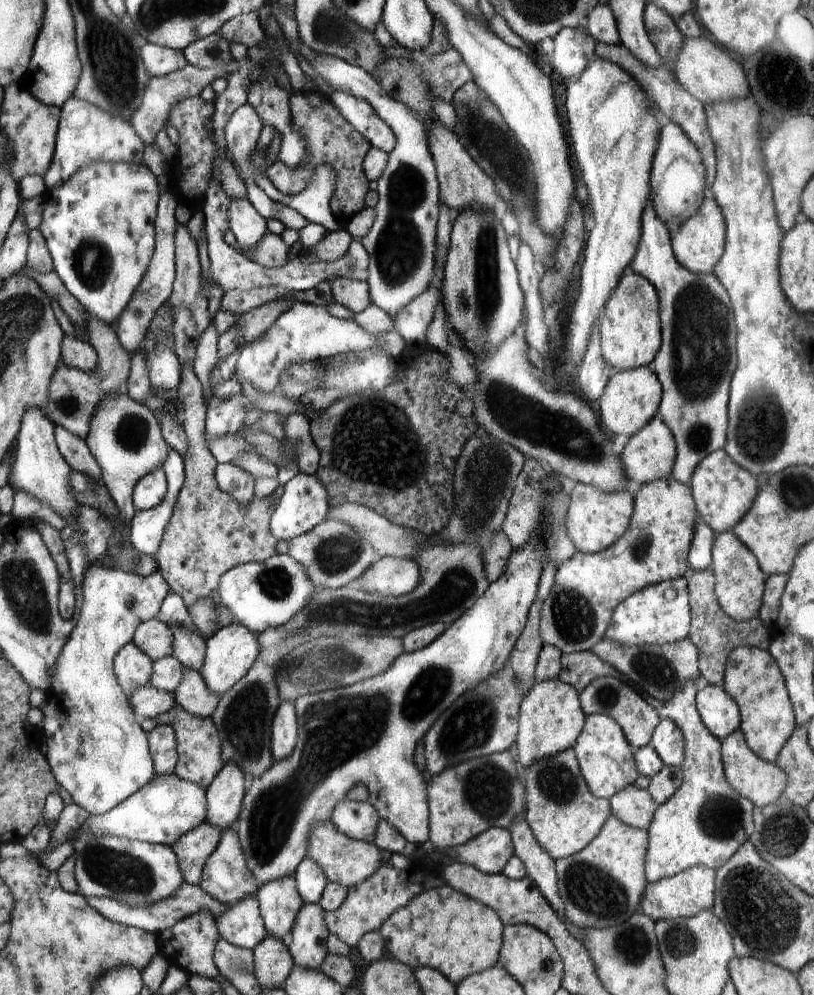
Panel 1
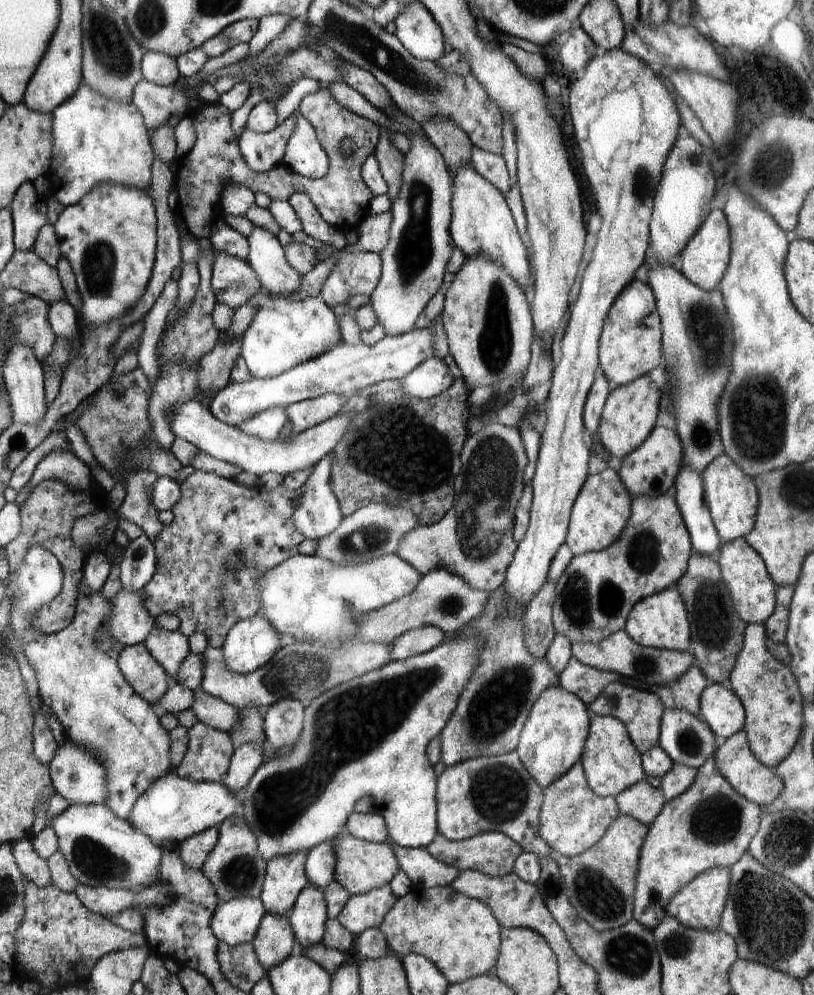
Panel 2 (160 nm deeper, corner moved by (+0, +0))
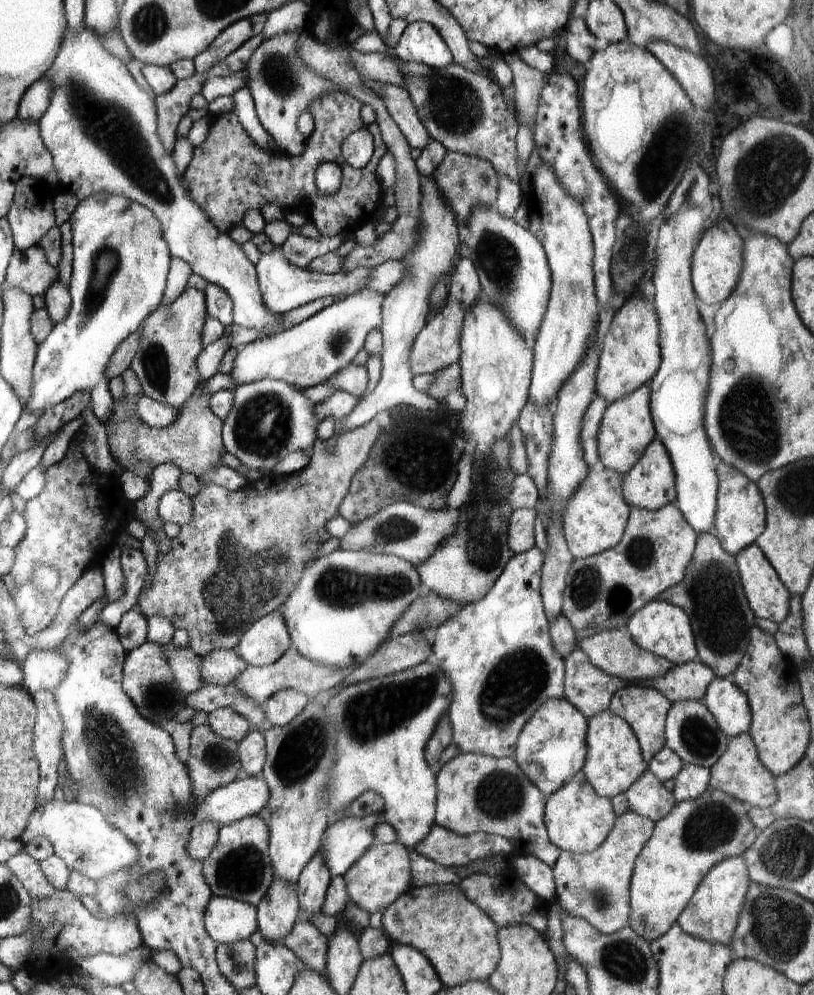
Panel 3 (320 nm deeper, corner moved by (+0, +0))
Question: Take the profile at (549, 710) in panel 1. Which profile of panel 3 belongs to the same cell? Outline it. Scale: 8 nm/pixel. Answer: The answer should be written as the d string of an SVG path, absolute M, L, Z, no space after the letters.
M565 698L546 699L520 731L512 757L520 770L545 794L547 799L578 772L587 755L586 717Z

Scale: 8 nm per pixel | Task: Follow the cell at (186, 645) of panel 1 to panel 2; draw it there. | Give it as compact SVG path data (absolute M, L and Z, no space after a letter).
M291 642L280 647L280 650L260 669L250 674L238 674L228 668L223 660L221 648L208 645L203 652L205 669L200 690L211 694L235 709L243 709L253 705L272 706L279 700L295 698L309 704L312 698L318 698L324 690L334 688L340 682L348 682L352 678L365 675L367 672L382 668L390 662L391 644L373 642L346 642L340 648L326 648L310 642Z

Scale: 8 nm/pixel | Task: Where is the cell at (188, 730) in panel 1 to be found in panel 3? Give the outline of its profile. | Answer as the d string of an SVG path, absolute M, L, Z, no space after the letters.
M210 725L194 726L190 737L189 759L185 763L191 778L193 796L200 806L217 788L226 786L241 776L241 762L237 755L238 743L219 737Z

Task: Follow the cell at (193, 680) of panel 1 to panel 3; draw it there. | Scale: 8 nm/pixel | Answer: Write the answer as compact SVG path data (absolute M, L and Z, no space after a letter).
M222 707L208 714L210 728L219 736L239 743L249 732L248 721L233 708Z

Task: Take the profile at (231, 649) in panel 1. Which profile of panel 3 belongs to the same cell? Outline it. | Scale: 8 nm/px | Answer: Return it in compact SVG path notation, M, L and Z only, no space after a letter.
M280 612L259 618L243 632L234 652L250 666L275 663L291 648L287 624Z

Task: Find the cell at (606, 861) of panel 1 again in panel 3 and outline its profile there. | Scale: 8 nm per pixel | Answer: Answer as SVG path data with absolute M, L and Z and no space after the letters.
M634 811L617 815L614 828L606 840L591 853L561 851L552 868L557 896L561 908L570 916L580 917L601 933L610 934L624 928L630 916L630 885L635 860L649 838L653 836L655 822Z

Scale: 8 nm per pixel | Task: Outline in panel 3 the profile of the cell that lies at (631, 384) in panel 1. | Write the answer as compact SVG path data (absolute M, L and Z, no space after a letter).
M644 385L623 399L608 404L600 421L597 436L598 454L606 469L624 476L638 462L650 442L656 438L650 403L651 387Z

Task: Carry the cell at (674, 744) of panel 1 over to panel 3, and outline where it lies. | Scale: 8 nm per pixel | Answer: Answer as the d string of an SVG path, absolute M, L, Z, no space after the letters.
M702 700L680 701L670 705L665 718L665 746L675 752L684 764L702 765L710 769L726 750L729 739Z

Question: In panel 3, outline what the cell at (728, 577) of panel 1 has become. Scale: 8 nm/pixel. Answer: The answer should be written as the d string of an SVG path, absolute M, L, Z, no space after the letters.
M754 543L752 546L746 547L742 552L739 552L735 556L735 561L739 568L743 589L755 616L760 619L774 621L779 625L789 615L792 594L782 584L780 577L768 562L766 555Z

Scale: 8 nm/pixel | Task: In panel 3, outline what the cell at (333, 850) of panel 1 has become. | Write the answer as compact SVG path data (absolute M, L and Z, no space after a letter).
M400 841L386 844L372 843L366 854L343 874L350 900L370 915L390 906L411 886L409 851Z

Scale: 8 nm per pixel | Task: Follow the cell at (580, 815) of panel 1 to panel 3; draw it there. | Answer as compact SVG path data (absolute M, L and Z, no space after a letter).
M578 771L571 779L551 794L546 801L544 820L550 842L561 851L573 853L594 852L614 828L617 814L611 799L599 797L587 781L584 771Z

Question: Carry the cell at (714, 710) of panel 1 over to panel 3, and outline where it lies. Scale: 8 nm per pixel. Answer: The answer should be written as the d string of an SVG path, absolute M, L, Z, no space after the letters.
M715 676L702 701L727 737L749 732L752 721L748 697L735 683Z

